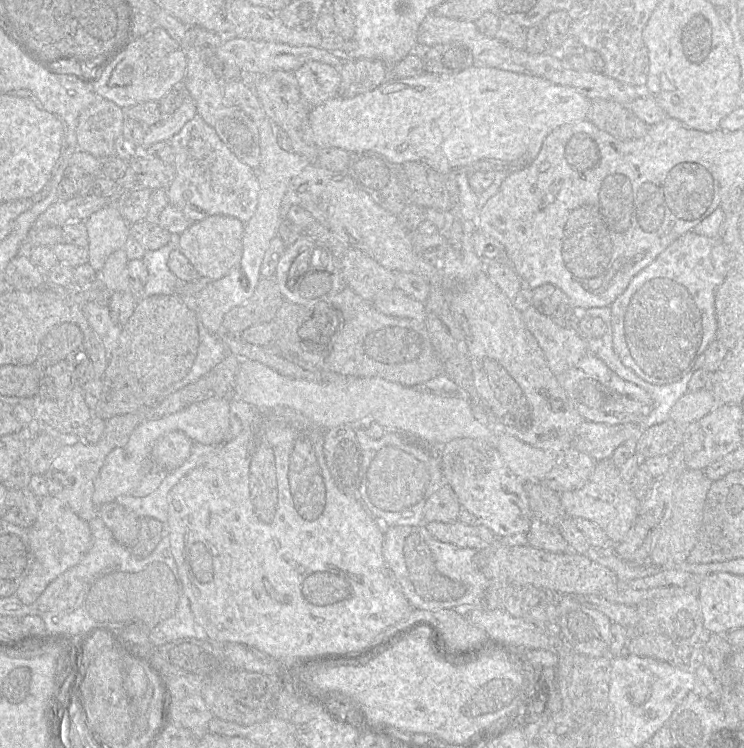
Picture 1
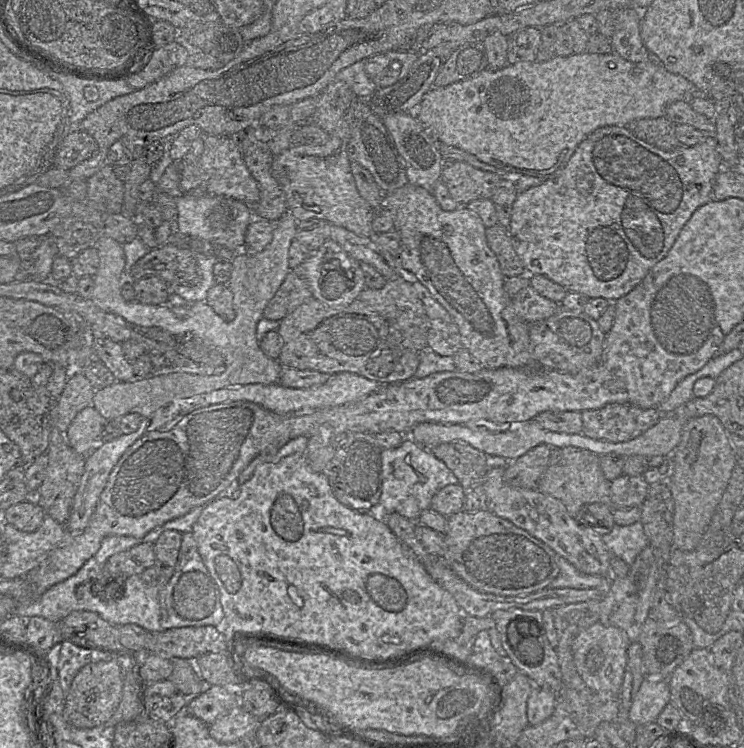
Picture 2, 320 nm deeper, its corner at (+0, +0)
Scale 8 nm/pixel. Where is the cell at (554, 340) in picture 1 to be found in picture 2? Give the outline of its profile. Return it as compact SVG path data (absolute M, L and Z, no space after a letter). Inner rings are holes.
M531 285L521 289L513 299L513 307L521 319L533 323L556 313L561 305L540 295Z

